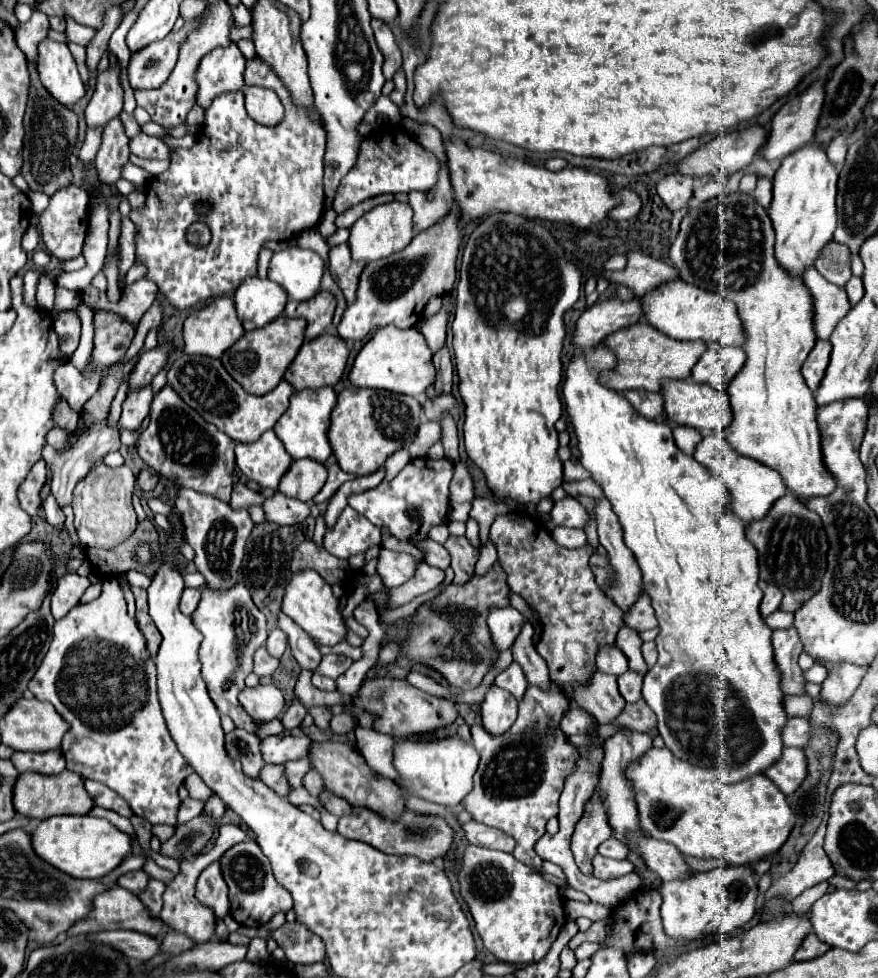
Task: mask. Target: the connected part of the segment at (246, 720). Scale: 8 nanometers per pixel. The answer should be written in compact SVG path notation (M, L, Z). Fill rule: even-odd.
M204 583L200 587L200 593L202 599L196 611L192 613L192 621L196 629L200 629L204 635L204 641L200 645L200 663L202 663L202 677L206 681L208 695L222 715L232 717L236 727L254 731L256 725L240 705L238 695L244 689L244 679L252 673L254 651L266 641L268 635L266 617L252 603L252 597L244 587L244 583L236 583L236 587L224 591L210 589Z

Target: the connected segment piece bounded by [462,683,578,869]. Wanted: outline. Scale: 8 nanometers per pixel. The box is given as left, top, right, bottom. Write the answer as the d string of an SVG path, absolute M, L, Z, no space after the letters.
M552 683L548 691L540 691L540 687L528 685L526 695L520 701L518 719L504 735L494 737L494 735L488 735L488 731L484 731L480 723L472 725L472 745L480 753L480 765L474 775L474 789L470 795L466 795L462 805L466 807L468 813L474 815L478 823L498 827L508 835L512 835L516 839L516 849L512 855L534 869L542 867L542 859L536 855L534 843L546 833L548 819L558 815L558 799L564 789L564 781L576 769L578 747L574 747L568 741L568 737L560 731L560 719L564 717L564 711L568 711L570 707L572 707L572 699L568 699L568 695L560 695L560 691L552 687Z

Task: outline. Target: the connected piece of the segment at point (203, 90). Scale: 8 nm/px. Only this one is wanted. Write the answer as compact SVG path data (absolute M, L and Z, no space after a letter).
M236 43L216 47L204 55L204 59L200 59L200 67L196 69L196 103L206 109L218 93L244 89L244 61L246 59Z

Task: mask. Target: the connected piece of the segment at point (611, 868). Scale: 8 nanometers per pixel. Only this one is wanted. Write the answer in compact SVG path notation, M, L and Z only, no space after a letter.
M600 854L594 857L592 867L594 867L594 875L602 881L622 877L626 873L632 873L632 869L634 869L632 863L628 863L628 861L616 861L616 859L608 859Z

